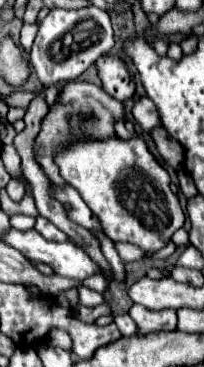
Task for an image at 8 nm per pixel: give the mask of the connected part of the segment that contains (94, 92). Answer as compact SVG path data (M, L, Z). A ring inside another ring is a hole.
M69 82L63 86L63 92L55 106L51 106L47 118L41 122L41 130L35 138L35 160L41 166L41 170L51 178L55 184L63 184L63 178L59 178L59 172L55 170L51 150L59 146L59 142L67 142L67 138L107 138L107 134L115 134L113 122L117 118L125 118L125 108L119 100L111 98L107 92L101 90L101 86L89 84L89 82Z

